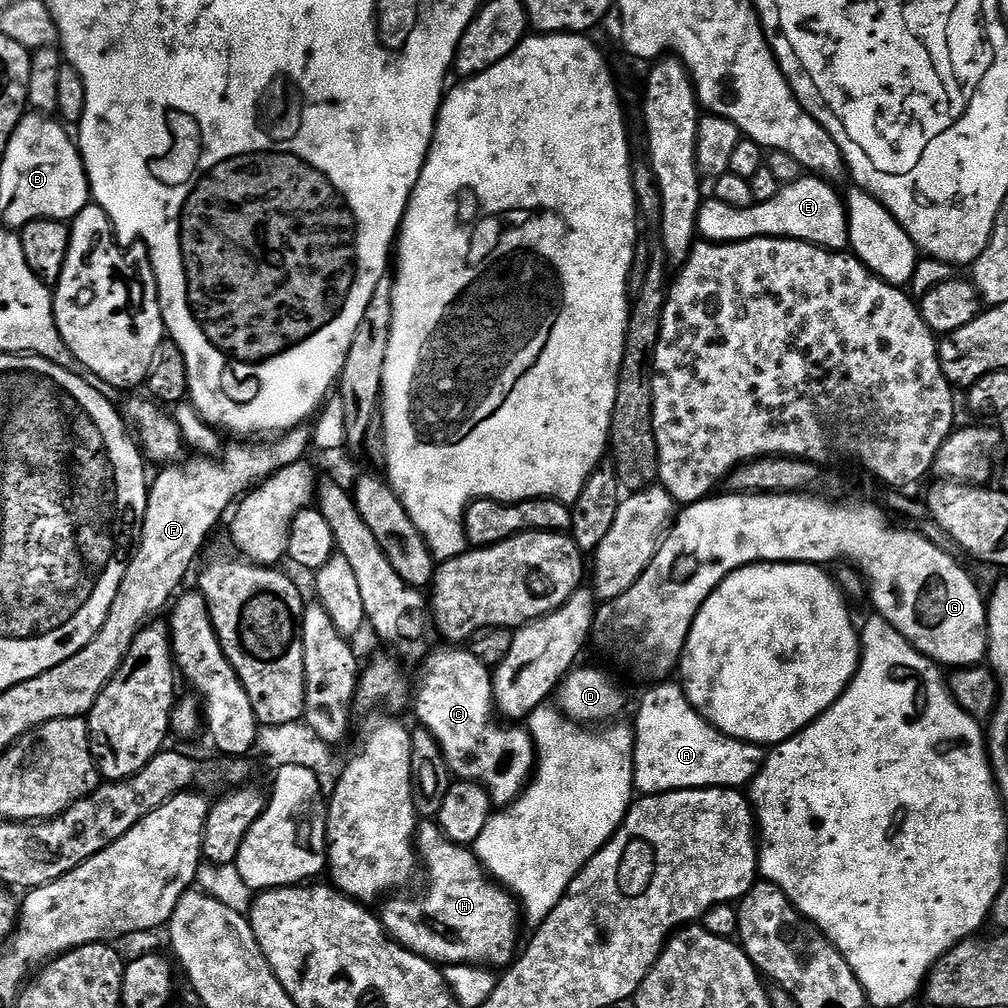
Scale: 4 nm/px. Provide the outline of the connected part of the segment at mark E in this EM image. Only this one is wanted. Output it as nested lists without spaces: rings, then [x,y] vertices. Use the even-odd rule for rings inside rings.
[[[805,175],[793,184],[783,185],[770,202],[754,203],[748,208],[735,208],[715,198],[705,199],[700,206],[696,231],[701,241],[709,244],[741,244],[754,238],[801,240],[817,248],[844,250],[848,243],[848,209],[843,195],[818,176]]]

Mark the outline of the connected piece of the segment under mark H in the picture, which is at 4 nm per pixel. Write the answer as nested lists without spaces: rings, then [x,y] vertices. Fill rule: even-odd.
[[[424,822],[417,827],[416,851],[423,871],[424,868],[428,871],[428,889],[417,900],[392,898],[383,905],[382,923],[389,936],[403,948],[410,949],[437,966],[470,964],[489,970],[507,969],[517,959],[516,943],[520,940],[520,924],[522,925],[522,909],[516,897],[489,876],[471,847],[450,842],[439,823]]]

